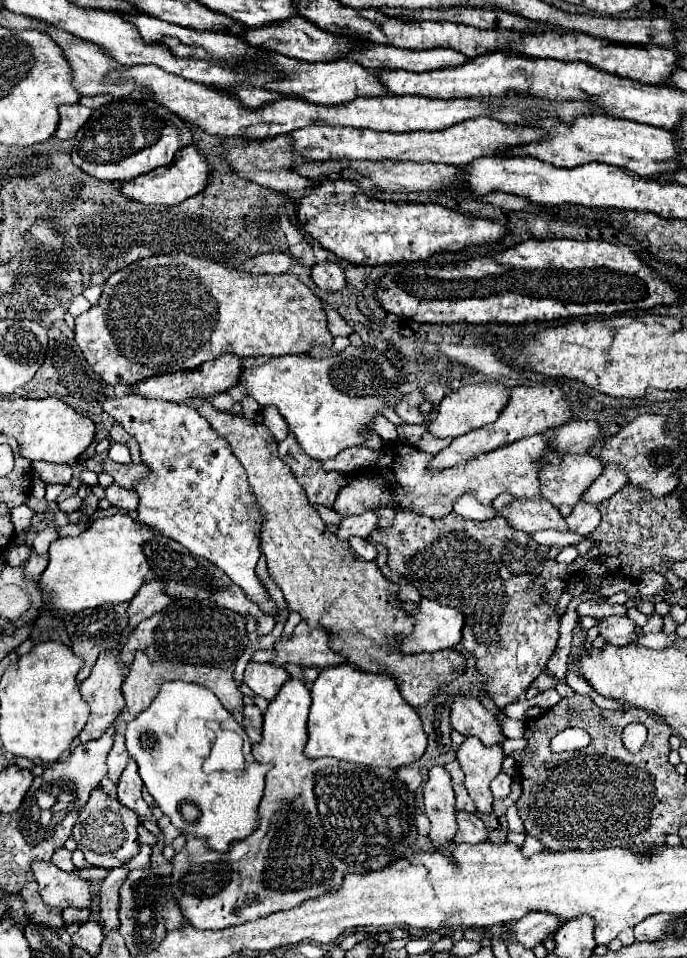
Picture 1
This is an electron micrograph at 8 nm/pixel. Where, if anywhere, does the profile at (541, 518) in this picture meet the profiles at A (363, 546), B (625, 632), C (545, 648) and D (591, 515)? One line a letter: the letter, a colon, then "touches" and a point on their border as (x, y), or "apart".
A: apart
B: apart
C: touches (512, 526)
D: touches (566, 524)

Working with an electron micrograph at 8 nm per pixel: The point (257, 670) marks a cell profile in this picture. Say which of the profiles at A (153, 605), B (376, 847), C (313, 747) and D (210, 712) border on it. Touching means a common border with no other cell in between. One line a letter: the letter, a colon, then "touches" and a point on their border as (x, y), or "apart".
A: apart
B: touches (280, 689)
C: apart
D: apart

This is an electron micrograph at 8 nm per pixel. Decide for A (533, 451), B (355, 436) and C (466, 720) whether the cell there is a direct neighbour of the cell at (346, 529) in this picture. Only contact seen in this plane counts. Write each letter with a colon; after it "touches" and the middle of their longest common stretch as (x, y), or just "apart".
A: touches (377, 517)
B: apart
C: apart

